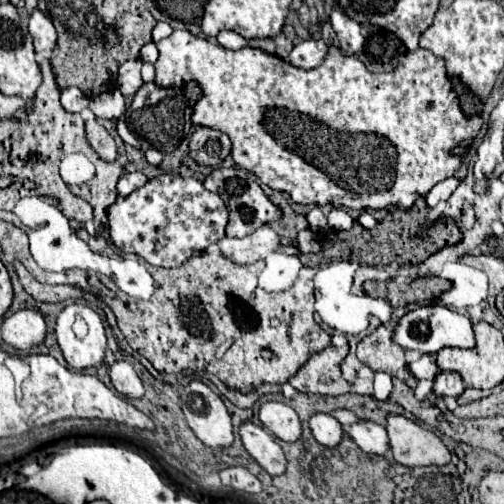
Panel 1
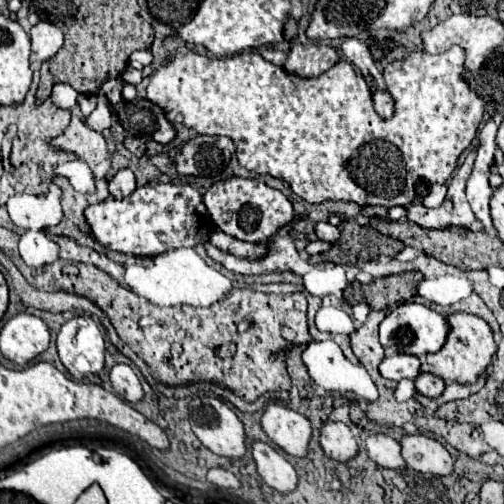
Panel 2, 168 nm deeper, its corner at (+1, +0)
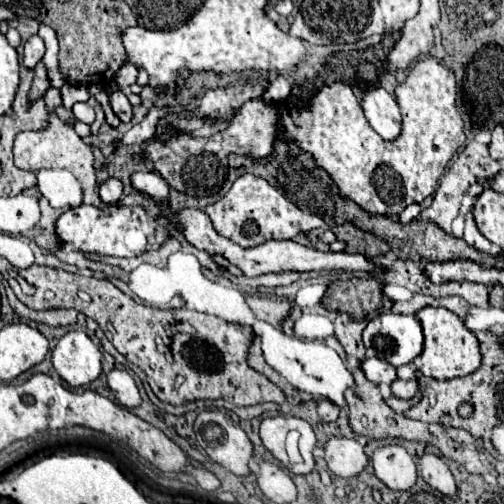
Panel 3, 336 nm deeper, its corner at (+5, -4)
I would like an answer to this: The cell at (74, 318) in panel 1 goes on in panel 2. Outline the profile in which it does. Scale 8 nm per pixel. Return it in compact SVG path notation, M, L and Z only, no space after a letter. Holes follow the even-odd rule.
M88 315L68 319L56 337L58 355L72 377L82 379L90 373L100 373L106 351L104 337Z

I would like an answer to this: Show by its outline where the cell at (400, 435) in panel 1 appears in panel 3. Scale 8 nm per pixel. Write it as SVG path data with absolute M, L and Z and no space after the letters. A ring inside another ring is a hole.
M424 455L420 457L418 461L418 469L420 469L420 475L424 477L424 481L434 487L436 491L440 491L442 495L450 497L456 501L456 483L454 483L454 477L450 473L450 469L446 467L446 463L436 457L436 455Z

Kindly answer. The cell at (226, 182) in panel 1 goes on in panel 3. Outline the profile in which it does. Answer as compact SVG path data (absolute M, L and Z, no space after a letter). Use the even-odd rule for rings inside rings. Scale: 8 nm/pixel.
M252 173L238 177L232 189L218 203L208 205L206 213L212 219L214 229L222 237L230 239L232 243L244 249L258 247L260 243L266 243L268 239L286 241L286 239L296 237L298 233L308 233L316 227L324 227L324 221L318 215L302 211L290 199L286 199L276 187L272 187L268 181Z

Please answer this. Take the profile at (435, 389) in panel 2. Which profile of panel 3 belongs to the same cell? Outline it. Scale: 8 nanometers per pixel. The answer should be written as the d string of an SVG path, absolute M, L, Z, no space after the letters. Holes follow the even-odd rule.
M396 379L390 387L392 387L392 395L398 399L412 399L418 393L418 383L414 379L410 379L410 381Z

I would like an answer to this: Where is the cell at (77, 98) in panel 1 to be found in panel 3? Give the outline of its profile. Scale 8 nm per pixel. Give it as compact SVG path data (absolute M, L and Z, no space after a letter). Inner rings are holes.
M50 87L44 95L44 101L46 101L46 109L48 111L54 111L60 103L62 103L62 97L60 97L60 91L56 87Z

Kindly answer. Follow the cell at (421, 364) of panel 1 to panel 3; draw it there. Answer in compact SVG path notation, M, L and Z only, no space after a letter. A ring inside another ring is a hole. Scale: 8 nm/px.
M366 357L364 363L360 363L364 375L372 383L392 383L396 379L396 369L390 363L384 363L376 357Z

